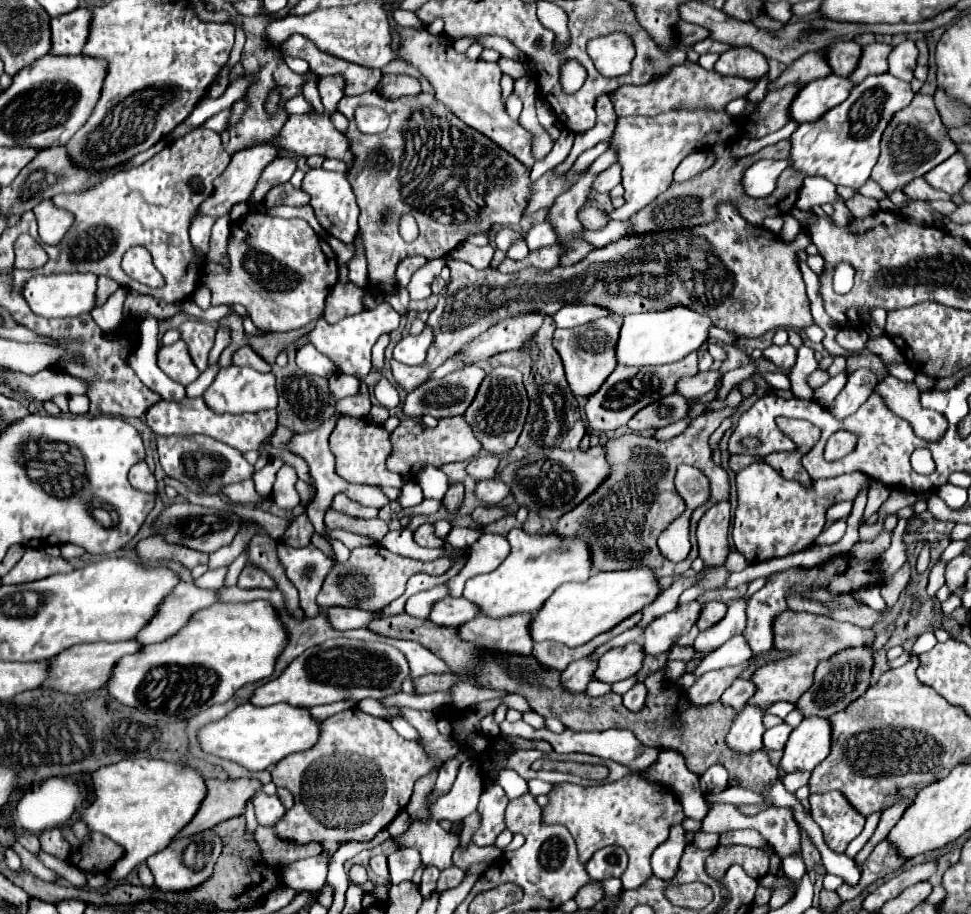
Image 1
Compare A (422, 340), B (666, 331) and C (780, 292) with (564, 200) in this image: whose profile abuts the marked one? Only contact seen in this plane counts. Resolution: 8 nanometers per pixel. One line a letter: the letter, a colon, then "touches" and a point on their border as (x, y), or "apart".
A: apart
B: apart
C: touches (578, 260)

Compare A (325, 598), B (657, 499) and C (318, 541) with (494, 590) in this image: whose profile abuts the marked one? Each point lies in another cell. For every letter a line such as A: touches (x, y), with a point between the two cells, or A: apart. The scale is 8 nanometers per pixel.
A: apart
B: touches (583, 540)
C: apart

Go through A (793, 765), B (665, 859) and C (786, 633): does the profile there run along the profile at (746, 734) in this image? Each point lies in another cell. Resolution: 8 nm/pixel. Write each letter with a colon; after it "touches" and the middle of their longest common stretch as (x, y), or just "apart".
A: apart
B: apart
C: touches (757, 704)

